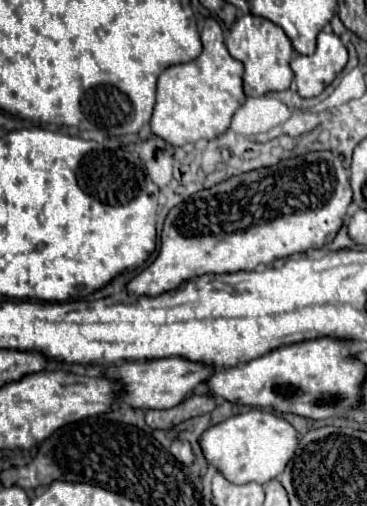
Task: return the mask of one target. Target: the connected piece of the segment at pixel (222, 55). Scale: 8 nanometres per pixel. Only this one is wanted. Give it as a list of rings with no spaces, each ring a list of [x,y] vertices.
[[[215,19],[205,21],[201,41],[203,53],[195,61],[167,67],[157,81],[151,131],[175,147],[219,137],[229,129],[233,113],[247,101],[243,91],[243,65],[229,55],[223,41],[223,29]]]

